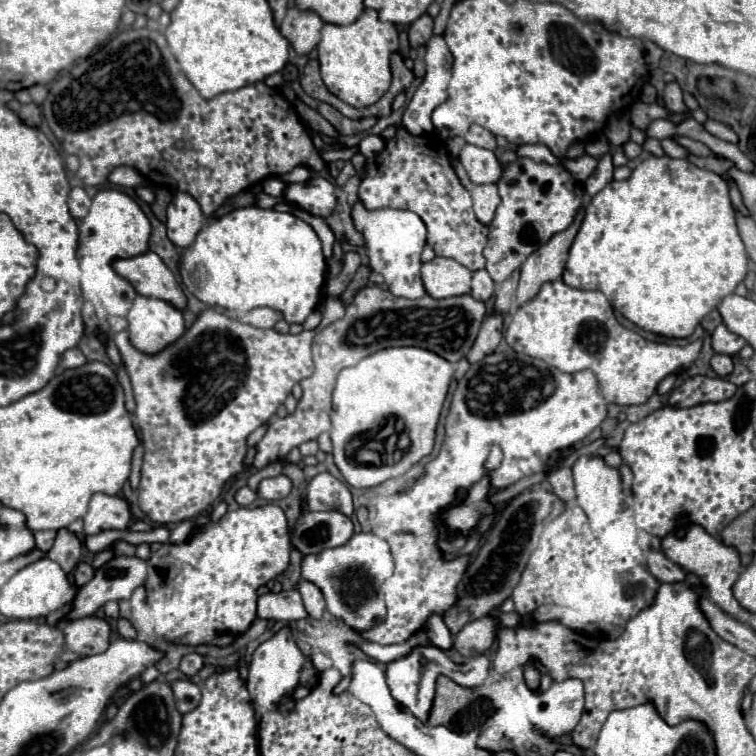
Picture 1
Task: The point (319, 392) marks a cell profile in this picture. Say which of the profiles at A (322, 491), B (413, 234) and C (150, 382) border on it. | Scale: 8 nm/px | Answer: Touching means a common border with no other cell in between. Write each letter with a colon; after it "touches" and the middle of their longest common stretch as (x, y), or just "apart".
A: apart
B: touches (405, 297)
C: touches (313, 339)

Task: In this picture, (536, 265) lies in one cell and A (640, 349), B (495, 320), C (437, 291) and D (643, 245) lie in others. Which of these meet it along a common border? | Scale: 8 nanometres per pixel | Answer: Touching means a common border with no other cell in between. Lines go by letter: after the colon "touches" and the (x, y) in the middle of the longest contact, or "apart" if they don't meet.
A: touches (539, 289)
B: apart
C: apart
D: touches (573, 241)

